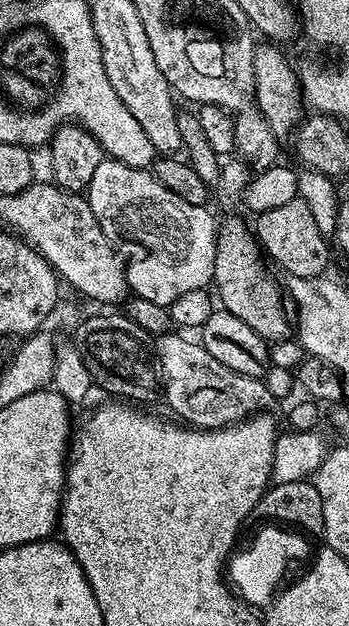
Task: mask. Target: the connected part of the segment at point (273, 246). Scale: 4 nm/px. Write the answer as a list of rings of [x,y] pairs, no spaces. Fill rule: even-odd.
[[[296,198],[284,205],[276,205],[276,209],[268,209],[253,220],[252,230],[269,262],[274,262],[280,270],[286,271],[287,276],[311,279],[327,274],[326,266],[330,263],[331,244],[327,236],[320,233],[312,212],[308,210],[308,205],[304,205],[302,199]]]

